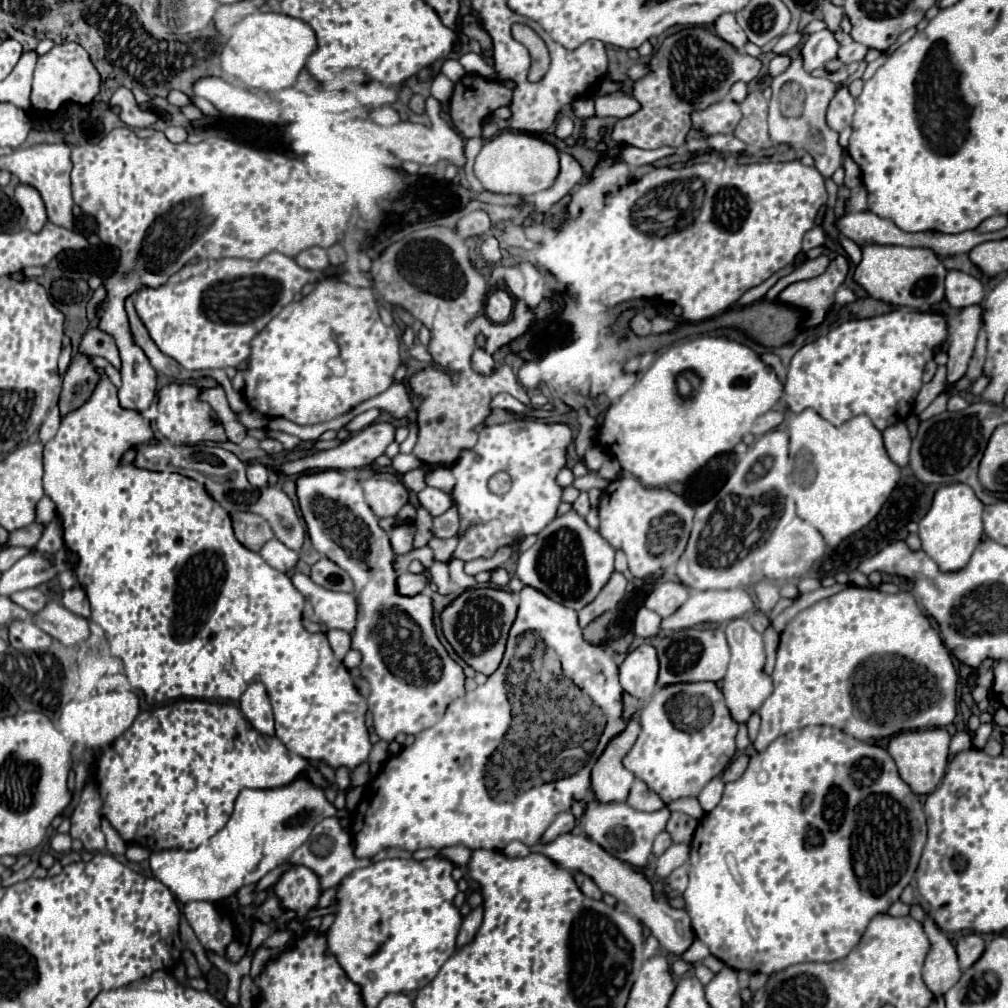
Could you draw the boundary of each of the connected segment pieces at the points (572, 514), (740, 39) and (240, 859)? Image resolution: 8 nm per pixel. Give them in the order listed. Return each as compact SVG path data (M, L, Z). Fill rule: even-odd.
M568 510L566 514L554 518L536 536L532 548L528 548L518 558L518 568L516 568L516 576L524 584L538 588L548 598L576 612L596 598L596 594L608 582L612 572L614 572L612 546L608 546L608 542L600 538L600 532L590 528L576 510Z
M722 14L722 16L714 22L714 30L716 30L716 34L718 34L722 40L730 42L730 44L736 46L738 50L742 50L744 44L746 44L746 40L748 40L746 34L744 34L744 30L738 26L734 14Z
M304 774L278 788L246 788L236 798L228 824L216 836L190 852L154 852L150 856L150 868L182 904L194 900L218 902L236 894L242 886L256 884L264 874L280 866L280 862L286 862L292 856L292 850L300 848L308 840L314 826L332 816L340 818L342 810L338 810L326 798L324 790Z

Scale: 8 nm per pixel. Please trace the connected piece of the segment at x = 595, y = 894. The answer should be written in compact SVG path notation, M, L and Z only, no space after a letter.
M576 872L574 878L576 878L576 884L580 886L580 890L582 890L584 894L588 894L590 898L596 898L596 900L602 898L602 892L600 892L598 886L592 882L592 878L588 878L588 876L582 874L582 872Z

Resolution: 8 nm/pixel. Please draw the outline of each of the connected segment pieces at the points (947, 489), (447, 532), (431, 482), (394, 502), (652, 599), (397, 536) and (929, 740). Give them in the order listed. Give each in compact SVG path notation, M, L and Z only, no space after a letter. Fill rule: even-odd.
M952 484L936 490L928 514L918 522L918 536L922 550L940 566L940 570L960 570L970 560L976 544L982 540L982 512L984 504L970 486Z
M450 508L448 514L444 514L440 518L434 518L432 534L436 538L452 538L452 536L456 536L456 532L458 532L458 514L456 514L456 508Z
M436 466L430 472L426 472L424 482L426 482L426 486L440 488L444 492L450 492L454 488L454 482L456 480L454 480L454 476L450 474L450 470L446 466Z
M378 472L372 478L368 478L364 484L364 496L368 506L378 518L390 518L400 512L400 508L408 502L408 490L400 482L396 474L390 472Z
M660 582L654 586L654 590L646 596L644 606L648 610L654 610L662 618L670 616L674 610L678 610L686 598L688 598L688 588L684 588L678 582Z
M406 524L406 526L398 526L390 532L390 542L392 542L392 548L398 556L404 556L408 552L412 552L412 540L414 540L414 526L412 524Z
M928 728L928 730L908 730L890 738L888 752L894 758L900 778L920 796L930 794L942 780L948 764L948 744L950 734L944 728Z

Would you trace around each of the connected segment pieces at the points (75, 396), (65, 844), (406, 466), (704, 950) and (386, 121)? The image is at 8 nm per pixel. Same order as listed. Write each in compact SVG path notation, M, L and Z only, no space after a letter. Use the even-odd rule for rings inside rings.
M76 356L64 376L62 396L60 396L60 414L66 414L80 404L84 404L98 382L96 368L90 364L90 358Z
M56 834L54 838L52 838L52 848L54 848L54 852L58 852L58 854L64 854L64 852L68 852L70 850L70 836L66 836L66 834Z
M398 454L396 458L392 458L392 468L396 470L396 472L400 472L400 474L404 474L404 472L408 472L408 470L414 470L414 468L418 468L422 462L420 460L416 460L412 454Z
M696 940L684 954L682 954L682 960L686 962L702 962L704 958L708 958L710 952L708 952L708 946L700 940Z
M378 106L378 108L372 108L370 114L368 114L370 120L374 120L376 124L382 124L382 126L390 126L390 124L396 124L400 120L398 112L392 108L392 106Z

